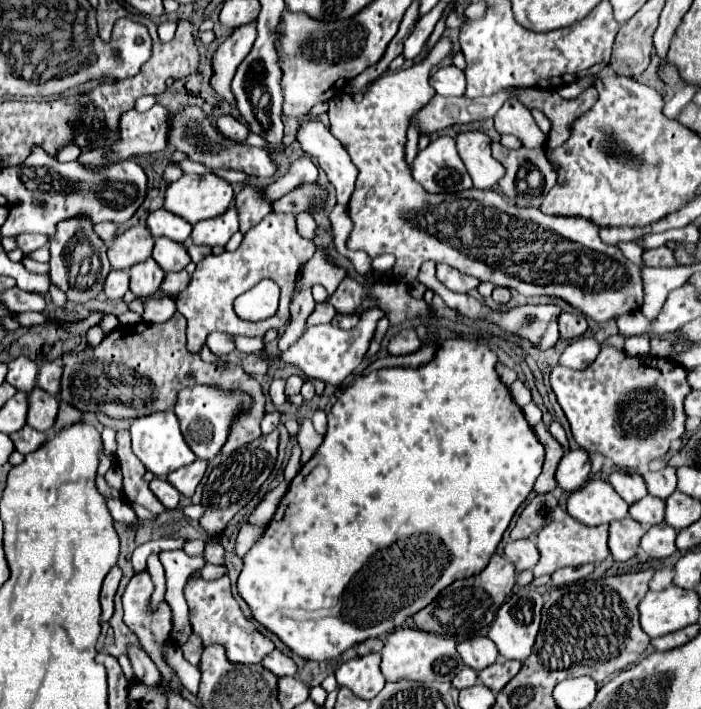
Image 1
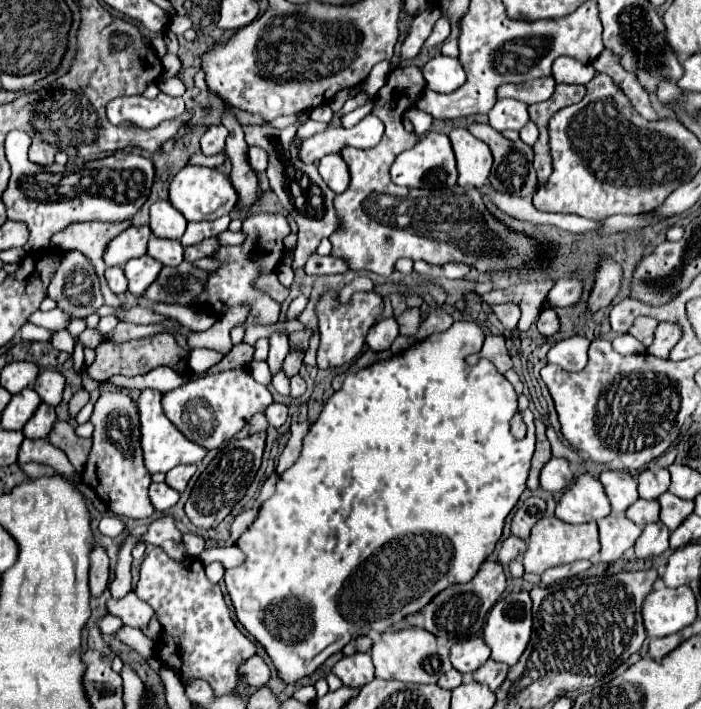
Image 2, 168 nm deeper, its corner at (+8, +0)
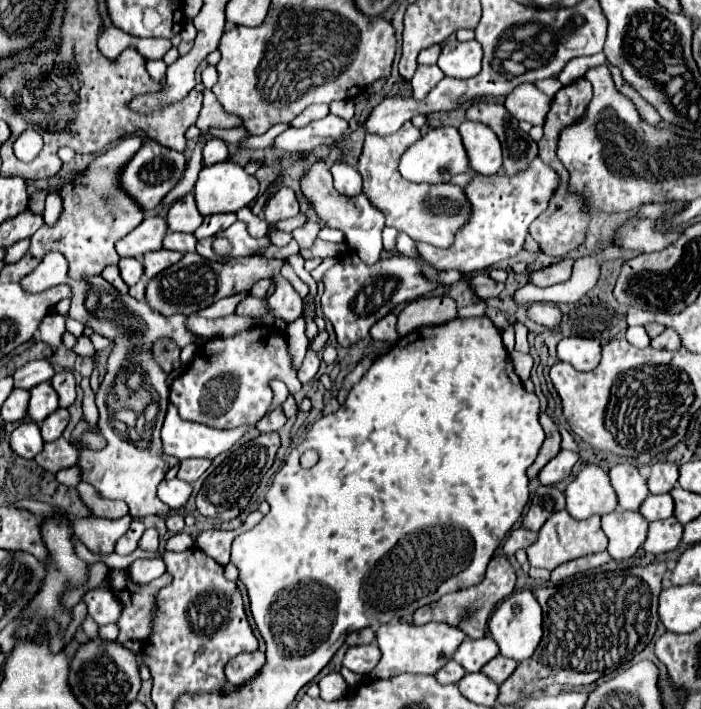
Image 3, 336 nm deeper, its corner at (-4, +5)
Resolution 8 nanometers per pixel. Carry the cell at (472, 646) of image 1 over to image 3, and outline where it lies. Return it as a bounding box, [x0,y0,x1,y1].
[454,636,500,672]

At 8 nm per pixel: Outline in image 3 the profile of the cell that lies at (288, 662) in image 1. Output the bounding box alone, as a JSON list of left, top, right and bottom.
[226,650,266,688]

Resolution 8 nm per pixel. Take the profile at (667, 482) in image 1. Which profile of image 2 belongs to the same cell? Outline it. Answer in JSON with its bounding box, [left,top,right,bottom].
[638,469,670,499]

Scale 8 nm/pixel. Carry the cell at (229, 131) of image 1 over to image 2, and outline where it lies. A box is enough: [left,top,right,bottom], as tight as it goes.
[200,125,228,155]

